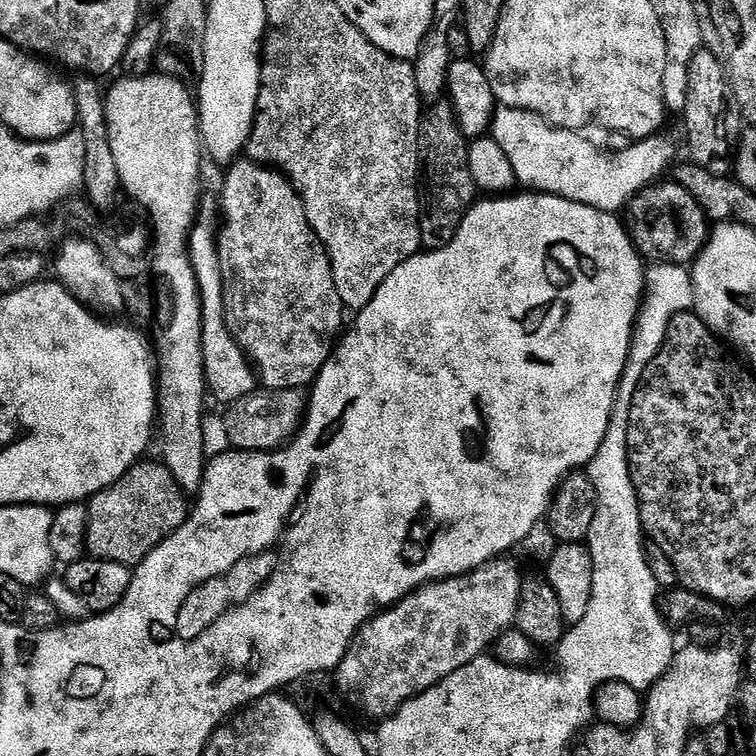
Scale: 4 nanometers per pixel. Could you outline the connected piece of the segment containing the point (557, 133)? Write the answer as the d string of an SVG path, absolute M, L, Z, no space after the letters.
M497 107L492 118L490 135L502 146L513 166L515 179L521 185L540 192L549 192L552 196L562 196L579 204L594 206L603 212L619 213L620 208L627 209L632 200L643 188L649 187L661 179L664 171L673 167L672 159L676 156L676 148L672 140L665 134L655 134L629 143L629 148L621 152L599 152L579 131L570 128L556 128L538 114L527 112L522 108Z

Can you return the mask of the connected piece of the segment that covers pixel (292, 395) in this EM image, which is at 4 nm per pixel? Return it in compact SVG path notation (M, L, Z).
M291 388L281 392L259 390L235 401L224 420L224 432L233 449L241 452L270 452L285 444L300 431L306 415L306 396L301 389Z

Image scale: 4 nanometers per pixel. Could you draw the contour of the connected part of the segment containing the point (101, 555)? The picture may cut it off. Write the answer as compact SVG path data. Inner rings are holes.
M137 462L118 482L102 490L87 501L88 520L86 519L86 552L93 560L109 560L119 564L135 566L156 549L168 536L173 536L190 515L190 500L184 497L180 484L176 481L176 472L167 468L163 462L144 464Z

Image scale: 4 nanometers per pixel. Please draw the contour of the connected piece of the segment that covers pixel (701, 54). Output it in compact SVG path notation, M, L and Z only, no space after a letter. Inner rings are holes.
M702 47L694 54L689 64L689 93L682 111L684 132L688 135L688 152L691 163L704 167L710 174L731 177L736 162L736 150L740 146L744 113L728 81L722 62L709 50Z

